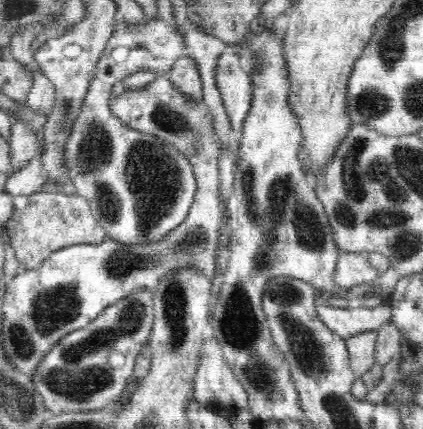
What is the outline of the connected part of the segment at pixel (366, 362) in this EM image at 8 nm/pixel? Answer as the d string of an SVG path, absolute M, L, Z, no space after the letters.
M368 330L345 339L350 359L350 369L356 379L363 377L376 364L375 352L378 331Z

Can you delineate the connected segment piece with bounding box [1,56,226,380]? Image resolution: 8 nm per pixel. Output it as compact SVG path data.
M180 57L174 63L168 76L158 75L154 82L146 84L140 90L124 92L116 97L111 104L111 110L117 120L122 121L134 131L153 134L168 142L179 150L192 165L197 182L195 199L190 207L184 222L181 222L175 229L172 229L164 238L150 244L120 244L116 240L106 240L102 244L74 244L65 246L52 254L36 268L36 270L24 270L16 274L7 283L3 298L3 325L2 325L2 348L8 356L8 362L16 366L28 379L35 376L38 364L42 358L49 354L50 348L54 348L66 334L84 328L95 320L102 310L116 304L122 298L128 298L130 294L145 288L153 293L158 282L164 276L170 276L182 268L193 266L197 272L203 274L208 280L216 276L216 250L220 242L220 230L226 222L226 209L222 205L220 197L220 148L221 141L216 130L212 117L209 115L205 105L202 103L202 80L200 71L196 69L196 63L192 57Z

